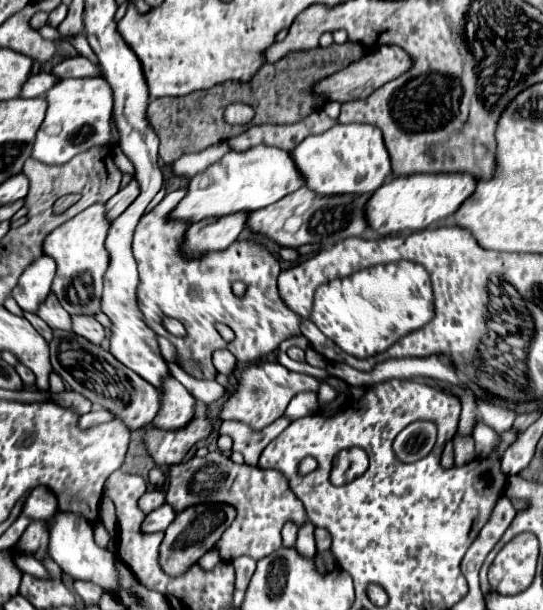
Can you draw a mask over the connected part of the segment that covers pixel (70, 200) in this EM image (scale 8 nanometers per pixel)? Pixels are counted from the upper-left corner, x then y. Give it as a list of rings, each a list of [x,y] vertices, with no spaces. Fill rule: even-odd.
[[[65,195],[65,197],[61,197],[55,205],[53,205],[53,211],[55,213],[63,213],[63,211],[67,211],[73,203],[77,203],[81,199],[81,195]]]

